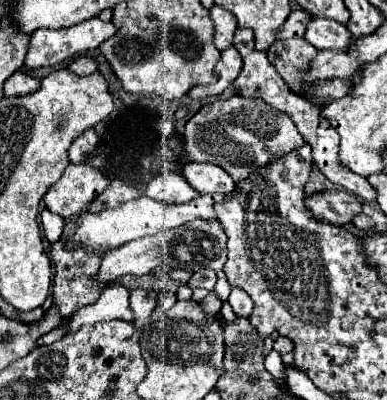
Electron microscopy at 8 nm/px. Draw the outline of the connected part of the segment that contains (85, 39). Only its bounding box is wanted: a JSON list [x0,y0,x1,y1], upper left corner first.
[25,17,115,69]

